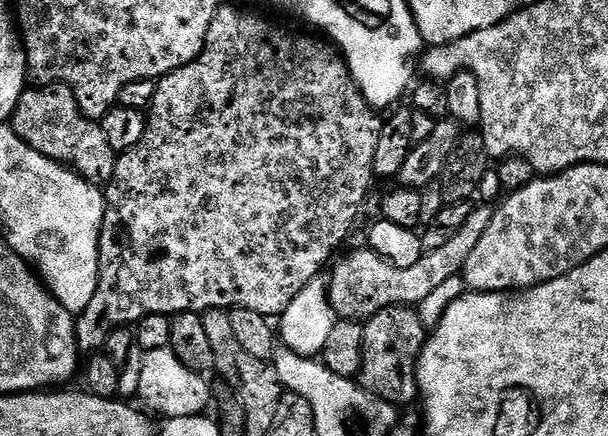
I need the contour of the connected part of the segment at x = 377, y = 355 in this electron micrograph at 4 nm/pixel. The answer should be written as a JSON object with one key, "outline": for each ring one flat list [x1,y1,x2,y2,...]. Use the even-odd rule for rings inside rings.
{"outline":[[398,305,381,310,363,323,363,368,359,370,357,382,370,395,386,403,402,405,420,398,415,368,419,366,419,355,429,331,423,328,423,319,417,312,414,306]]}

